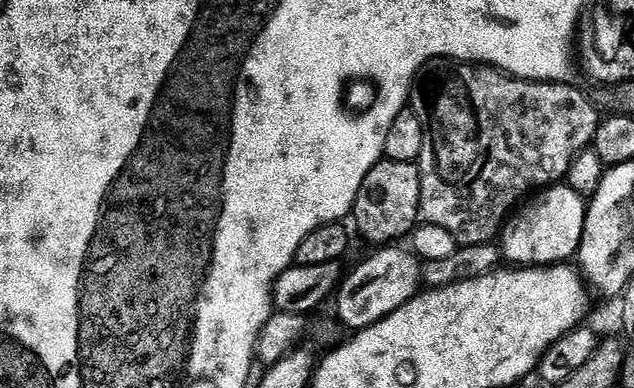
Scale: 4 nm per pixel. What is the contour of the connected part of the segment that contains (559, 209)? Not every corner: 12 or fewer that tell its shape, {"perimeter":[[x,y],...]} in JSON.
{"perimeter":[[567,183],[540,190],[506,220],[504,260],[576,258],[586,198]]}

